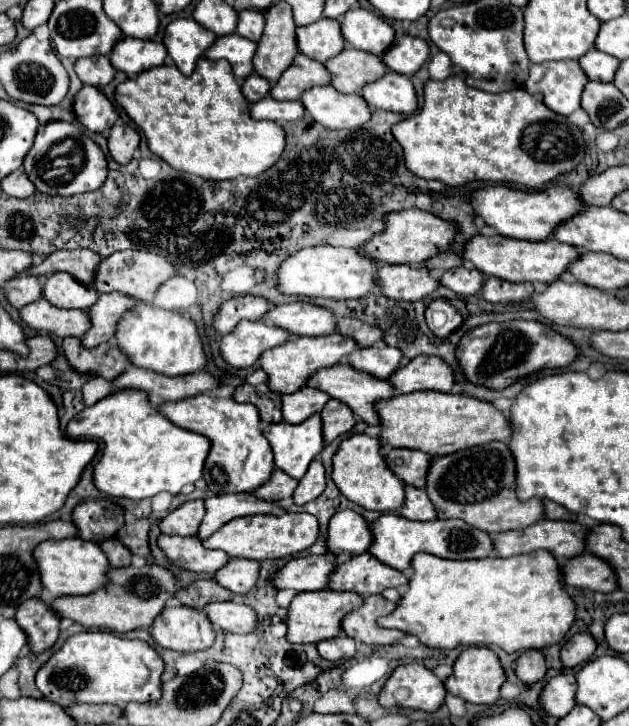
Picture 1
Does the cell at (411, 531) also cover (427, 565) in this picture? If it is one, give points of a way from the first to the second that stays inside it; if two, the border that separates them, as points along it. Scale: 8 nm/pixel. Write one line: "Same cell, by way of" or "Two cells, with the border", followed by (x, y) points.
Two cells, with the border (409, 574), (412, 567), (412, 558), (420, 552), (429, 552), (431, 555), (440, 556), (440, 558), (454, 560), (482, 559), (495, 555)

